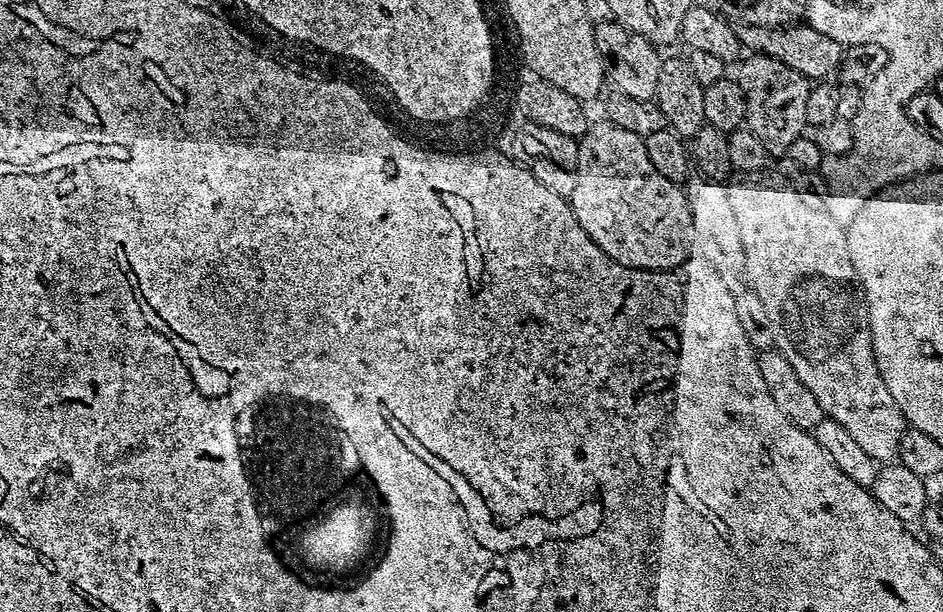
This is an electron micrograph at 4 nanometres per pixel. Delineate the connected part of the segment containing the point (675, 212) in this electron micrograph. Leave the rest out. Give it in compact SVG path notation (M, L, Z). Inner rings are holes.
M605 122L591 125L579 141L579 146L578 170L570 197L572 212L582 230L590 234L592 241L609 258L627 268L648 268L651 272L658 272L665 268L676 268L693 255L696 239L683 187L670 182L670 178L662 178L662 174L654 170L646 155L643 136L630 134L630 130L622 130Z

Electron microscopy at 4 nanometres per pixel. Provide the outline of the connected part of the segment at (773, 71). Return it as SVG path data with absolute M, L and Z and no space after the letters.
M752 54L747 58L749 60L739 61L741 64L738 73L742 94L746 98L746 127L756 135L758 142L762 142L762 146L766 146L769 154L787 153L790 142L794 142L806 132L806 98L810 95L810 81L798 74L798 70L790 70L790 66L769 56Z

